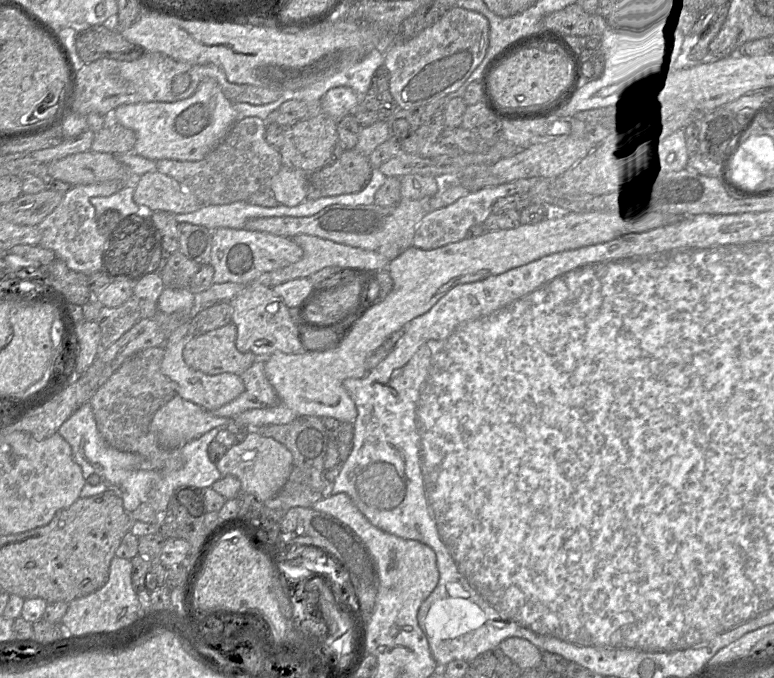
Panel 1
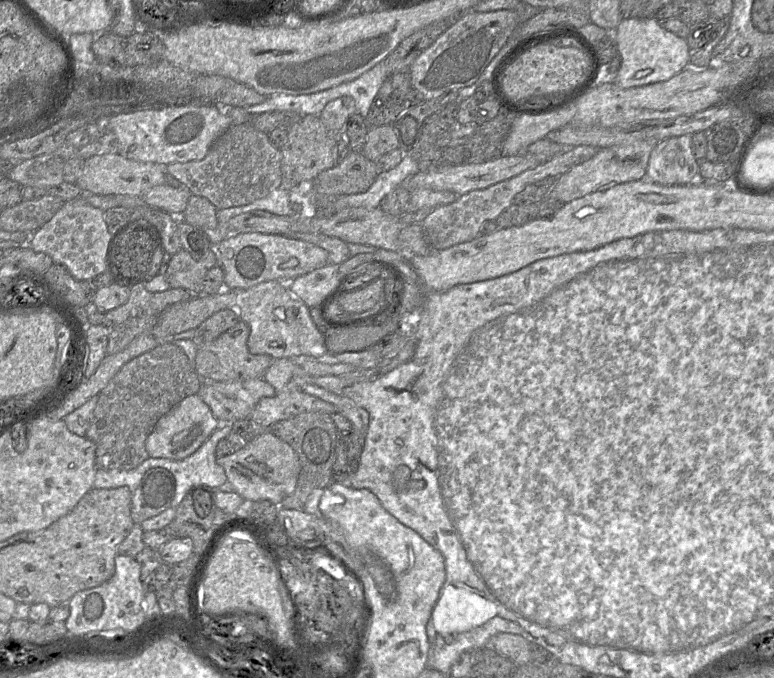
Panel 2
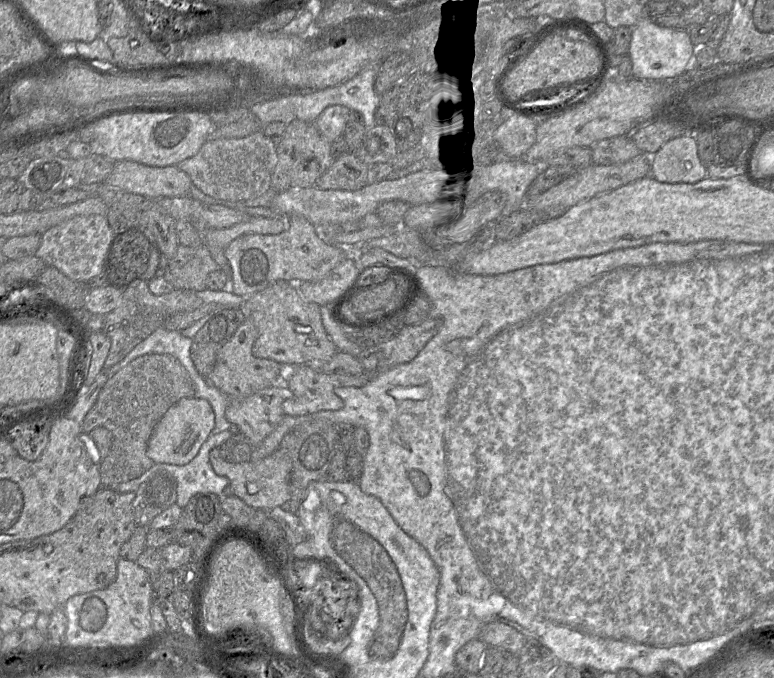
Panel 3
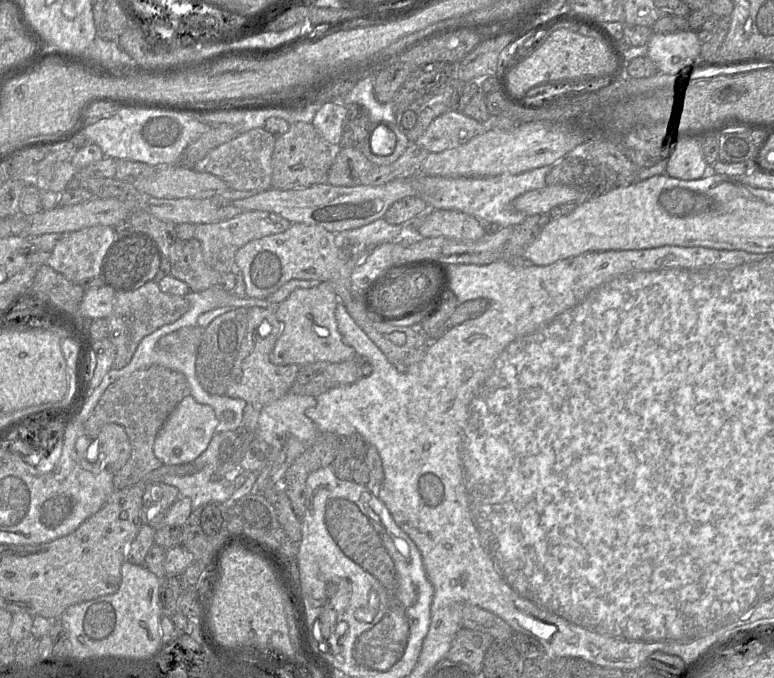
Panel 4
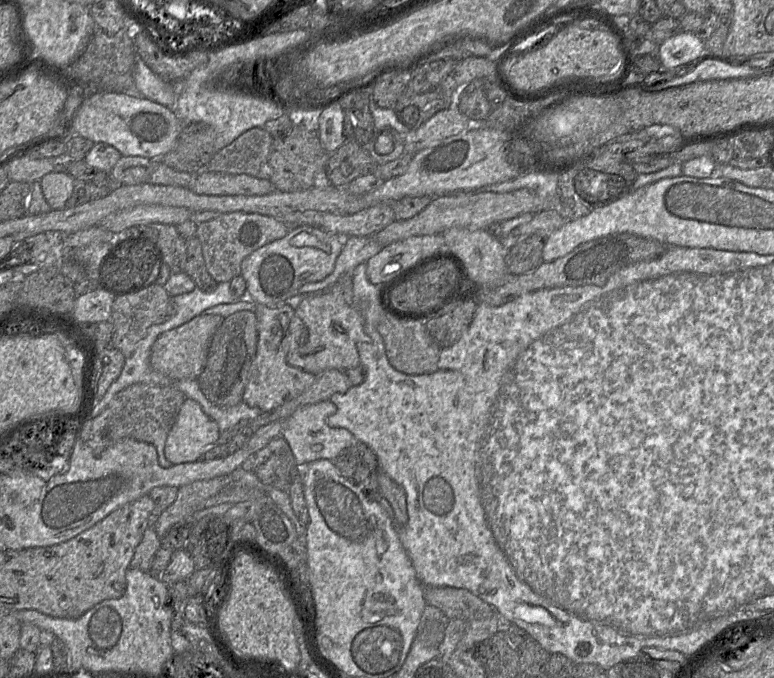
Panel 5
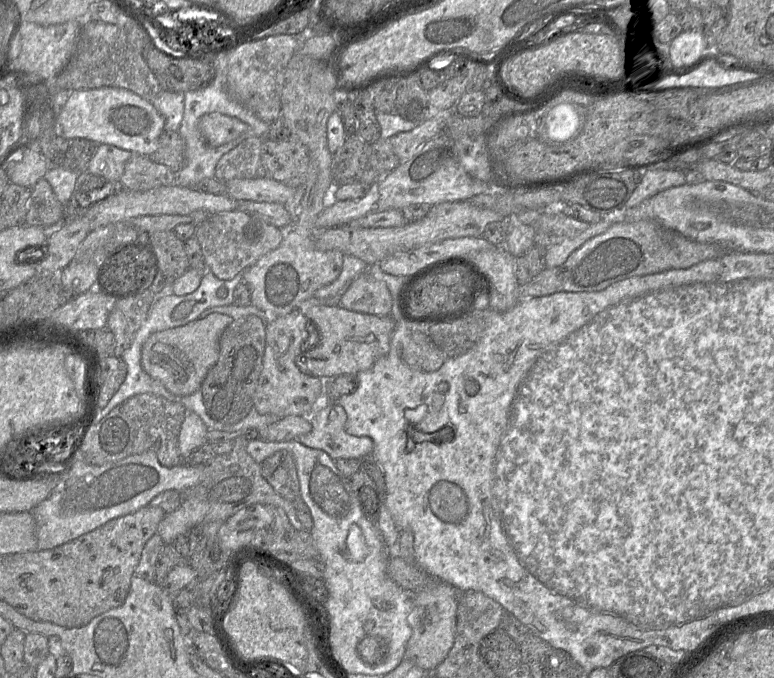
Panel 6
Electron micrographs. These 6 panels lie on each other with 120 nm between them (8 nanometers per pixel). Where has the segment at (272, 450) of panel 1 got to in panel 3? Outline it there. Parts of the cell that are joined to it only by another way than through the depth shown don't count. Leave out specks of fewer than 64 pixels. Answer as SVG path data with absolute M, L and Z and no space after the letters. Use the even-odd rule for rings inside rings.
M214 448L210 452L210 463L217 475L229 480L231 495L238 497L248 506L256 510L271 511L278 506L288 505L291 459L281 453L280 448L261 460L240 463L223 460L219 456L219 448Z

